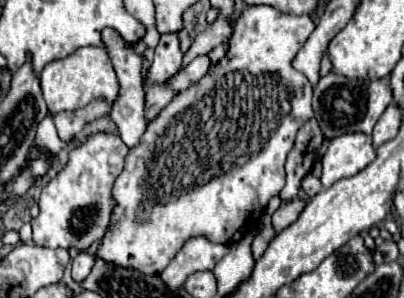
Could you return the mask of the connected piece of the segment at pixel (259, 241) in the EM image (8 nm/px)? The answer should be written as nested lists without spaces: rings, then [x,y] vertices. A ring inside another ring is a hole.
[[[263,214],[261,223],[264,226],[264,229],[262,229],[254,239],[252,239],[252,255],[254,255],[254,259],[258,259],[258,257],[264,253],[266,245],[268,245],[270,239],[276,235],[274,229],[272,229],[271,216],[269,214]]]

